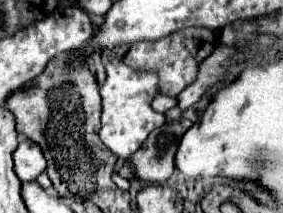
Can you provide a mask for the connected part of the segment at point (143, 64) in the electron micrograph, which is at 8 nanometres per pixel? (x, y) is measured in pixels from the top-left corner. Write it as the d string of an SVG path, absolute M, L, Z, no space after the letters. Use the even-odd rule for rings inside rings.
M187 28L179 30L171 36L165 36L163 40L151 40L147 44L133 44L127 52L125 60L133 68L143 70L157 70L159 74L159 92L167 96L177 96L187 84L191 84L199 70L199 60L211 54L215 48L215 34L207 28Z

